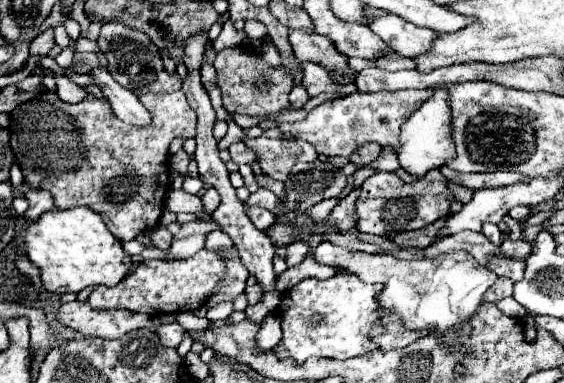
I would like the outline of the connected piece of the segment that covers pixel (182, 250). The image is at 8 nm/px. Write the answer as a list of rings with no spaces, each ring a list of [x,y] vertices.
[[[206,220],[184,224],[180,232],[172,238],[170,248],[166,250],[166,258],[188,258],[196,254],[198,250],[204,248],[204,240],[210,230],[220,230],[220,226],[216,222]]]

